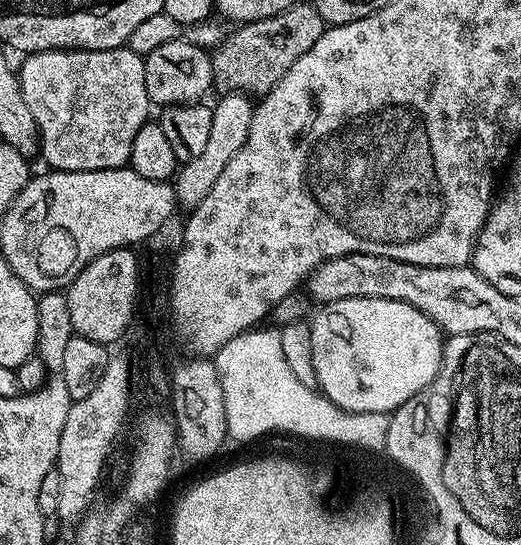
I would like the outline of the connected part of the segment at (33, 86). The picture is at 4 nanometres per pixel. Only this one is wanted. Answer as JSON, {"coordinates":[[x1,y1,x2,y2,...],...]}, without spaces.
{"coordinates":[[127,45,114,49,102,49,101,51,82,51,79,49,61,49,51,47,48,51,33,51,23,56,24,64,18,67,18,78,22,97,26,97,26,105,30,105,30,113,34,113,36,131,40,135,38,144,39,154,44,154,47,166,53,171,93,171,94,169,114,169,125,166,130,157,130,145,134,137,138,137,138,129,149,122,148,107,150,100,146,93,146,77,144,76,144,56,134,53]]}

